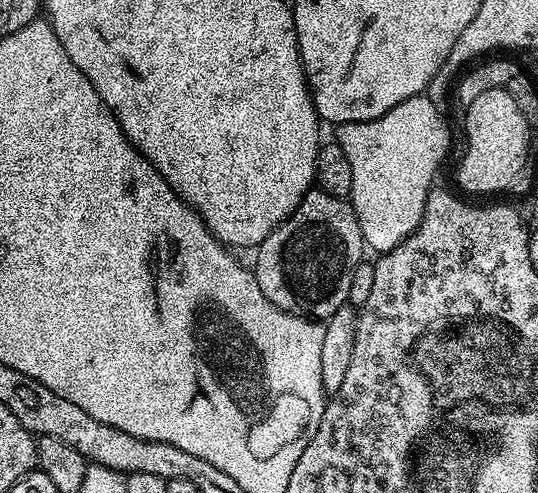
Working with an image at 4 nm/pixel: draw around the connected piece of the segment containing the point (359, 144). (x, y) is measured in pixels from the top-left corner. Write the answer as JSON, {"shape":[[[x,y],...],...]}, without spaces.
{"shape":[[[421,94],[394,106],[386,114],[366,122],[350,122],[335,129],[335,143],[340,145],[342,154],[350,161],[350,171],[354,173],[351,201],[356,210],[356,217],[364,235],[364,243],[376,254],[394,250],[411,234],[424,217],[426,198],[437,183],[436,171],[440,163],[448,156],[448,147],[452,136],[448,133],[448,124],[444,121],[441,109],[427,95]]]}

